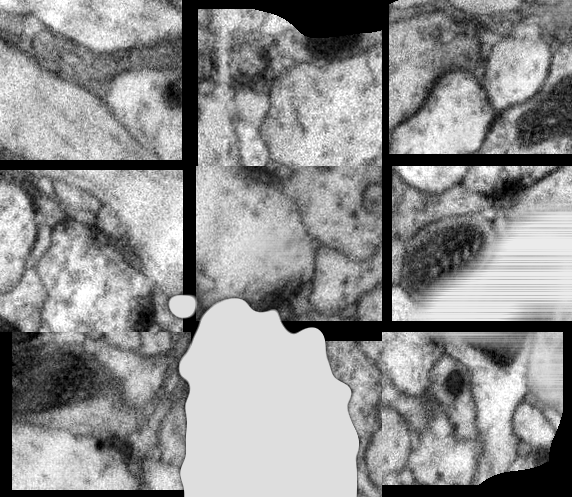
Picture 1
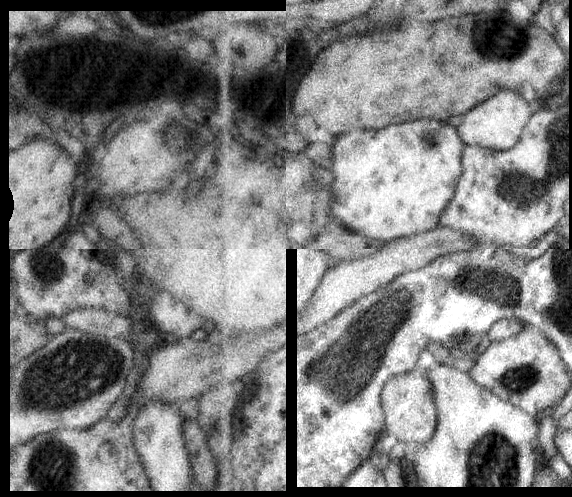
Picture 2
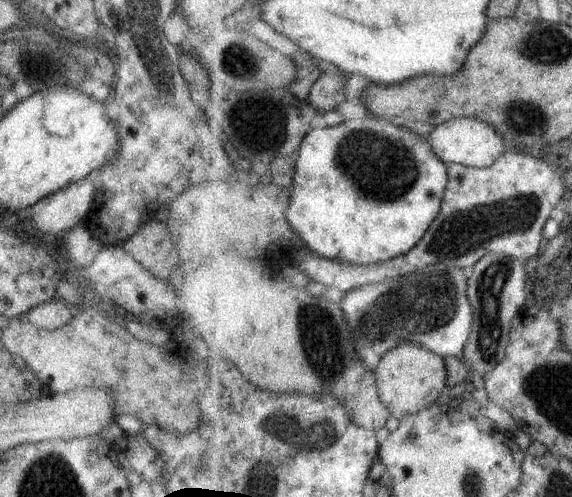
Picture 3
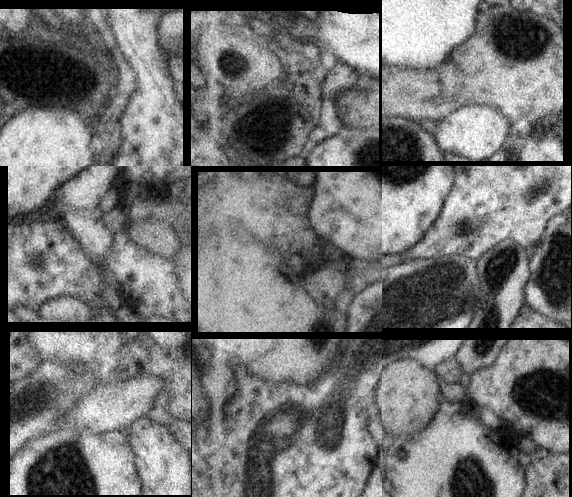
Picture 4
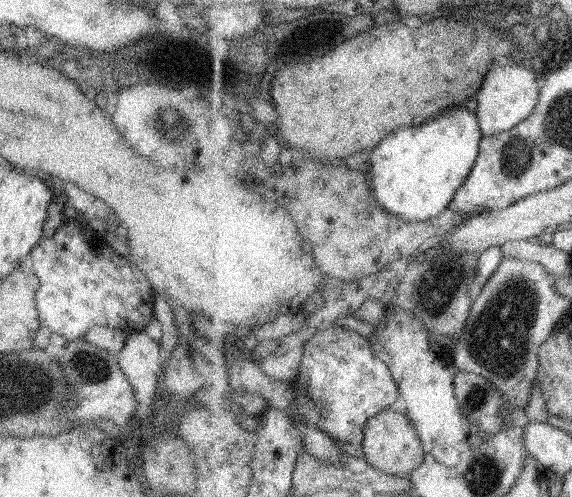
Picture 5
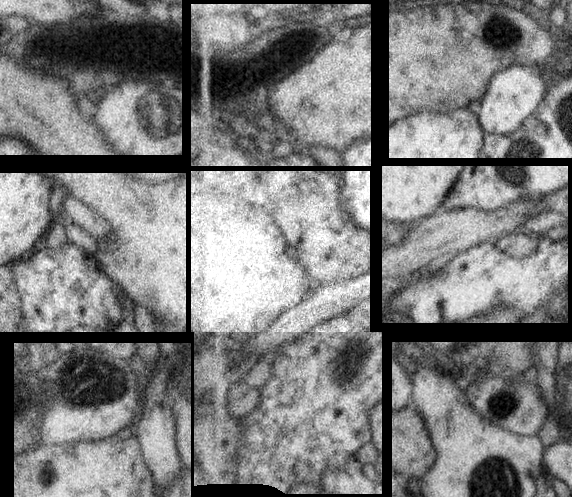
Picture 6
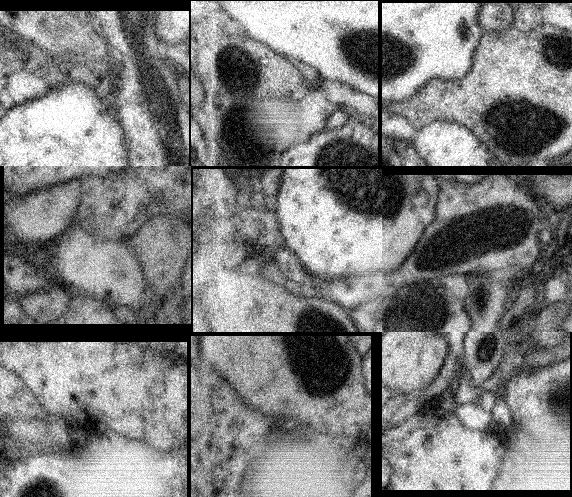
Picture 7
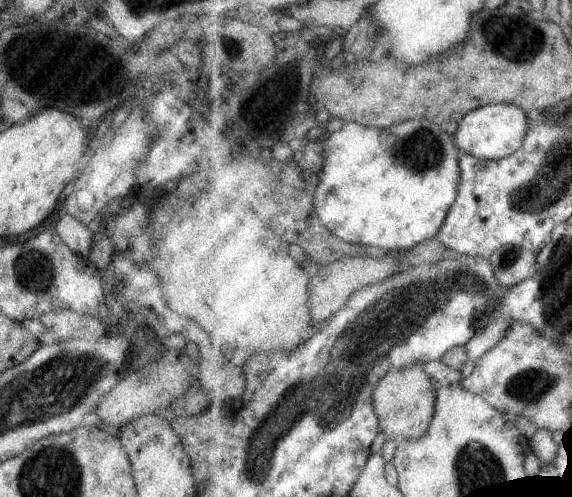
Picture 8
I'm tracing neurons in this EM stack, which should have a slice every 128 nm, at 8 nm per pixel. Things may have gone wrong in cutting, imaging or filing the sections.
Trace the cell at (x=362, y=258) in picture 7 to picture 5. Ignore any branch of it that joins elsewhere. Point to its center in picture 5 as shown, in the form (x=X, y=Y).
(x=416, y=171)

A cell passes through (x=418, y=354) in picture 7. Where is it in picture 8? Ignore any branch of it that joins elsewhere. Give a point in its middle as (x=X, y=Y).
(x=405, y=400)

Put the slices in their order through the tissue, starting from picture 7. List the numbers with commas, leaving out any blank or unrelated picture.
7, 3, 4, 8, 2, 6, 5, 1

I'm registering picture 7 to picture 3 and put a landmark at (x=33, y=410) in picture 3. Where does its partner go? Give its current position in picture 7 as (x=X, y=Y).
(x=29, y=420)

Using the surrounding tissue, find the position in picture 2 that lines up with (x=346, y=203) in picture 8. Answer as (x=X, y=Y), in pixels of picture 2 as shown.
(x=342, y=203)

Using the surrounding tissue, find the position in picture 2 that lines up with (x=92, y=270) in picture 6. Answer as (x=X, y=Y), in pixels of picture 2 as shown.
(x=107, y=257)

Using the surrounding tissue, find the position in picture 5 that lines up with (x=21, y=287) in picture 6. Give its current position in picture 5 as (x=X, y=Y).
(x=26, y=280)

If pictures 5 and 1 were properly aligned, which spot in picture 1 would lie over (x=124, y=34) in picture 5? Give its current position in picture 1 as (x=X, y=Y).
(x=115, y=27)

